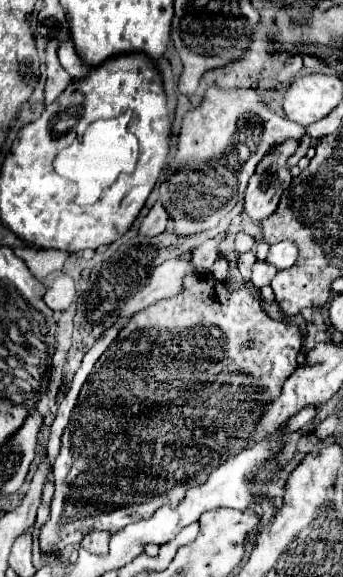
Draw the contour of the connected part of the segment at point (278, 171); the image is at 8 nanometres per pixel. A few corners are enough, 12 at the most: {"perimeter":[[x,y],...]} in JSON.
{"perimeter":[[299,142],[275,144],[245,190],[245,212],[261,222],[291,184],[287,160]]}

